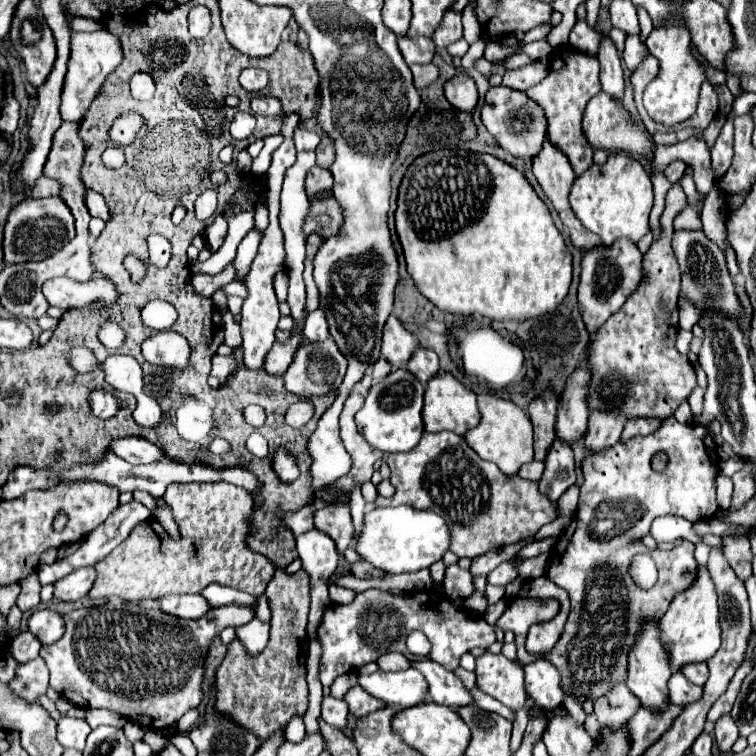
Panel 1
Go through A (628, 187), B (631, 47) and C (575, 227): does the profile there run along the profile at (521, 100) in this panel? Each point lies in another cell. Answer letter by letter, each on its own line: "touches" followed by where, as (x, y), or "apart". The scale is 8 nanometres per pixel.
A: apart
B: apart
C: touches (539, 150)

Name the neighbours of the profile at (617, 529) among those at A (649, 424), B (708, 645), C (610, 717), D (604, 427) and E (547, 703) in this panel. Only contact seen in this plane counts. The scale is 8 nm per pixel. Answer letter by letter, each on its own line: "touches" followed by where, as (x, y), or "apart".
A: touches (644, 434)
B: touches (681, 591)
C: touches (608, 691)
D: touches (605, 448)
E: touches (557, 671)

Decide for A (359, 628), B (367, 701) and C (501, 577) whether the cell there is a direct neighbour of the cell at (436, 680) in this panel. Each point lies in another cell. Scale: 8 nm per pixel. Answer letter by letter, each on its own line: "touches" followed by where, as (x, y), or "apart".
A: touches (440, 664)
B: apart
C: apart

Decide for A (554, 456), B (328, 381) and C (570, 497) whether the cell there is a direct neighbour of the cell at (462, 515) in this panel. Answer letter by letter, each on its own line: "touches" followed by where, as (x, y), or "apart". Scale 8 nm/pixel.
A: touches (545, 495)
B: apart
C: touches (558, 508)

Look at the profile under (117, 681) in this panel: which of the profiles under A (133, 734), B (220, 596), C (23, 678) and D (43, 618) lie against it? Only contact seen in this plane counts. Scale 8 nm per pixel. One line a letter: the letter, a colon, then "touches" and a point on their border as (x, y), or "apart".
A: touches (137, 723)
B: touches (233, 603)
C: touches (46, 666)
D: touches (61, 636)

